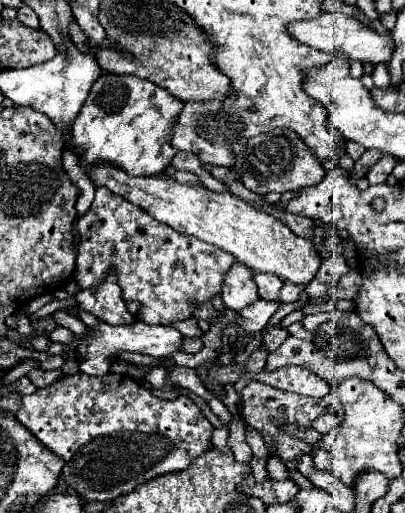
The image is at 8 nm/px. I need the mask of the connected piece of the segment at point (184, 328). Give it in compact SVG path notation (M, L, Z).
M191 317L185 321L177 321L173 323L173 327L175 327L185 337L201 338L204 335L204 333L200 330L196 322L197 319L195 317Z

